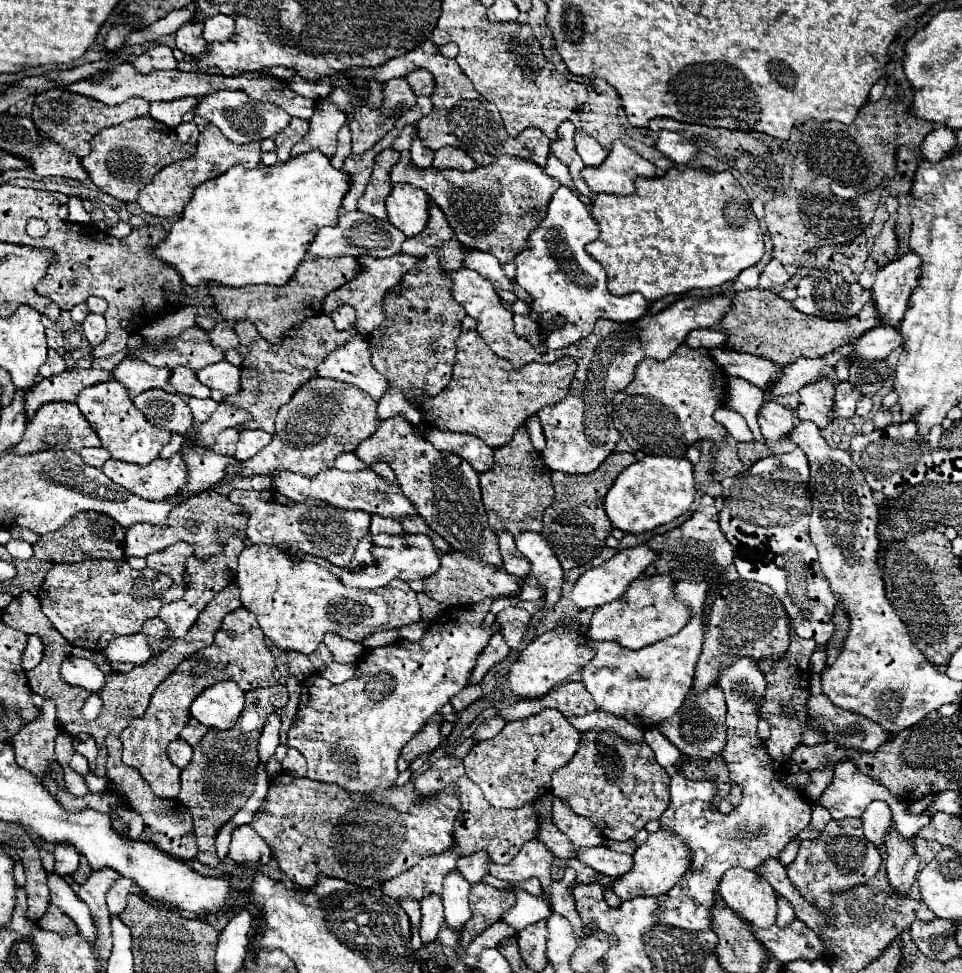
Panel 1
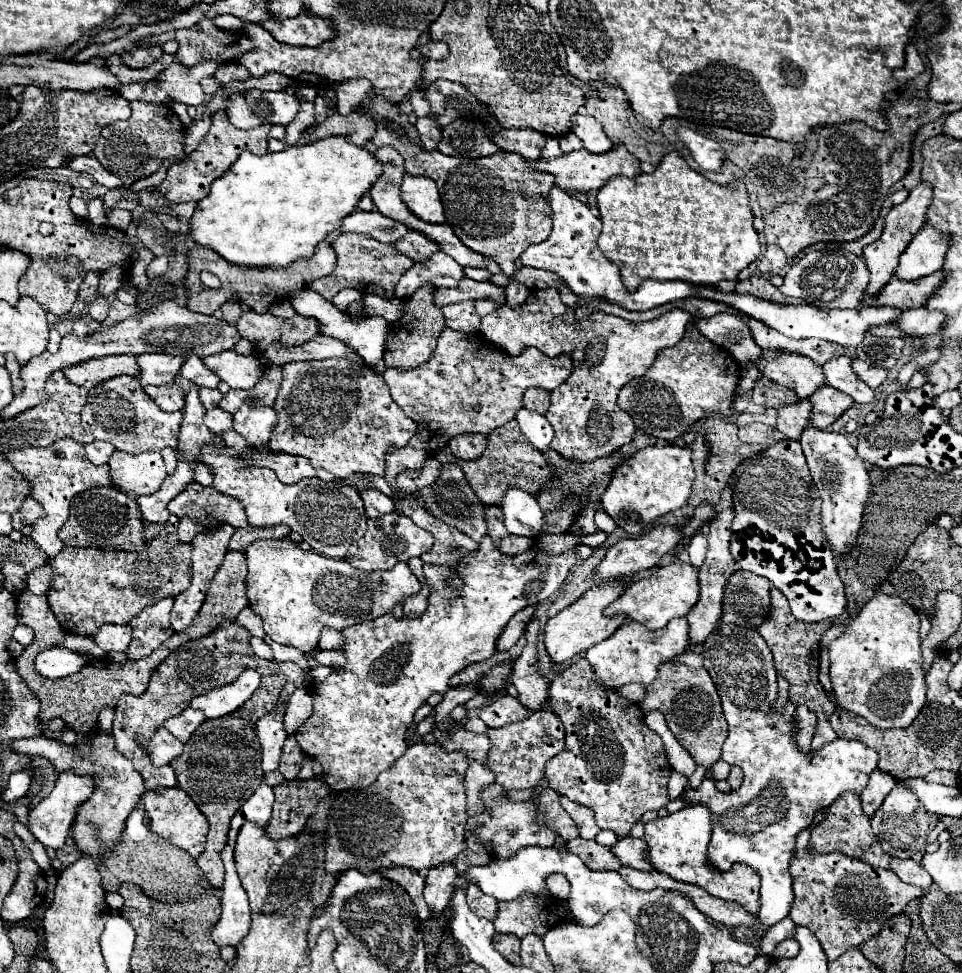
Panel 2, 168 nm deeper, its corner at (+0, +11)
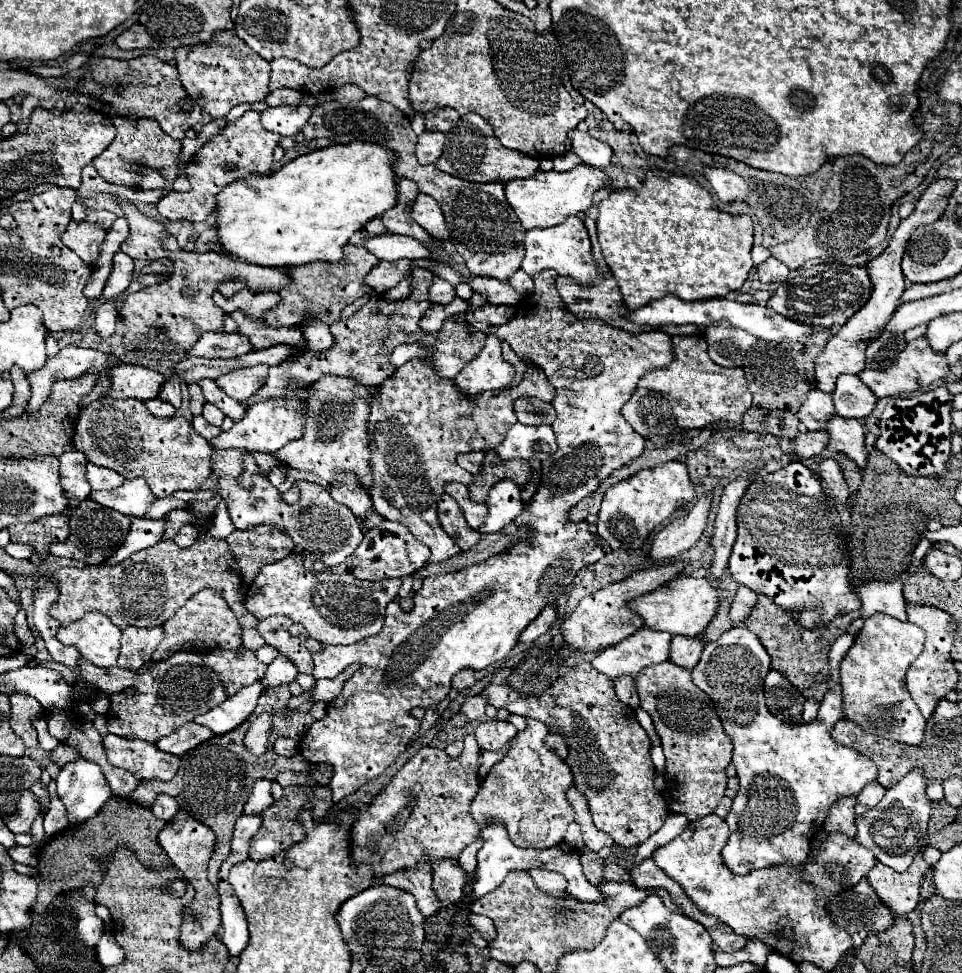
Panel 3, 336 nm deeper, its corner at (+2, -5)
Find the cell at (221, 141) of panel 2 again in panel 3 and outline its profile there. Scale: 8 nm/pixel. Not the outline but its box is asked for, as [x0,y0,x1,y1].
[157,110,281,222]

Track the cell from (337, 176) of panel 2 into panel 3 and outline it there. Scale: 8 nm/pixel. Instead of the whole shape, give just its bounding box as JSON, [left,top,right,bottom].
[217,142,397,268]

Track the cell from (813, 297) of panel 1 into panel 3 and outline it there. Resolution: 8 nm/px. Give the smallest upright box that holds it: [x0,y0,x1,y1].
[767,264,873,328]

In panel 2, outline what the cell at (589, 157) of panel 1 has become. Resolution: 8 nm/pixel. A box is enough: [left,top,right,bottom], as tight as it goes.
[571,114,613,154]

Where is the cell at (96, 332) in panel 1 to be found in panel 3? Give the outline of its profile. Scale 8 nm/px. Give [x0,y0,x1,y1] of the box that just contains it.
[95,300,117,338]

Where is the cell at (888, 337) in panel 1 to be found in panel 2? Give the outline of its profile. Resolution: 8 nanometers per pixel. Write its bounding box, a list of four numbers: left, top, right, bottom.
[895,306,945,336]

